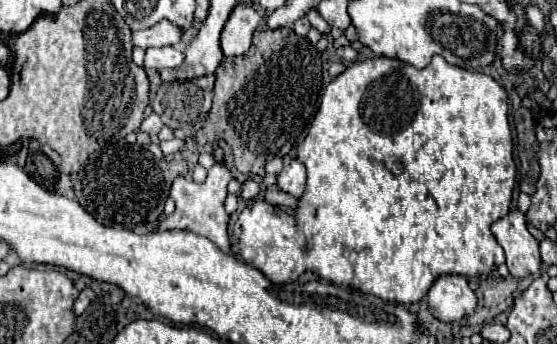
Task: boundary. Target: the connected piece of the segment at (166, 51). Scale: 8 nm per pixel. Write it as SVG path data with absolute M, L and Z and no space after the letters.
M162 46L162 48L148 48L144 68L178 68L184 62L184 52L180 52L174 46Z

